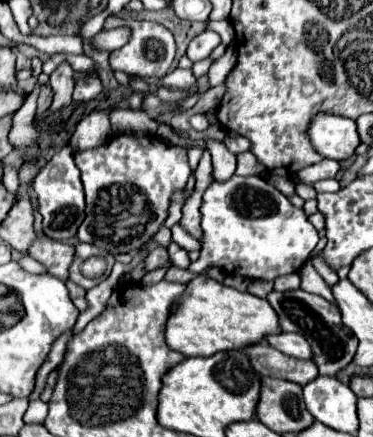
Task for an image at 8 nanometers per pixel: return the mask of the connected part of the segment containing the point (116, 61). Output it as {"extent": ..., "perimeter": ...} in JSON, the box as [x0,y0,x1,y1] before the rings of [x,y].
{"extent":[104,16,176,78],"perimeter":[[[110,16],[104,26],[108,30],[118,28],[118,26],[128,26],[132,30],[130,42],[124,44],[120,50],[114,50],[110,54],[110,66],[114,70],[122,70],[122,72],[128,72],[128,74],[138,74],[138,76],[156,76],[156,78],[162,78],[170,70],[174,54],[176,54],[176,42],[174,42],[172,32],[166,26],[162,26],[158,22],[120,20],[120,18],[114,18],[114,16]]]}

